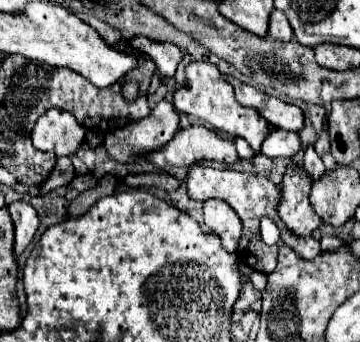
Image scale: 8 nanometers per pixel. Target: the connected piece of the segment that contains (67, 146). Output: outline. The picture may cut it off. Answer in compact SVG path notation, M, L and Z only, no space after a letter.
M49 109L43 113L31 133L33 145L39 151L53 151L57 157L73 155L85 142L87 129L63 109Z

